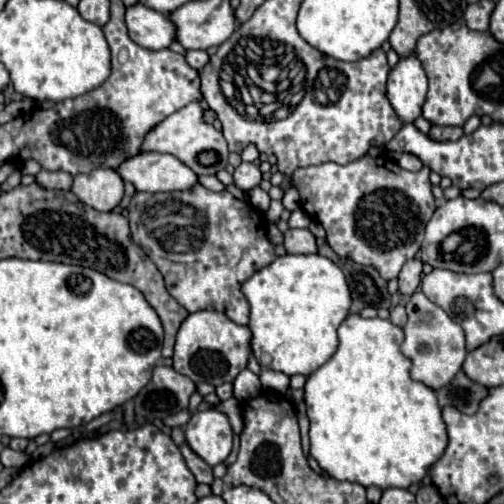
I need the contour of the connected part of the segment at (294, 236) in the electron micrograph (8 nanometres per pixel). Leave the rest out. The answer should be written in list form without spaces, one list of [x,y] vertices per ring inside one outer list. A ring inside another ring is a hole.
[[[288,228],[284,232],[284,248],[288,254],[314,254],[316,252],[316,238],[310,230]]]

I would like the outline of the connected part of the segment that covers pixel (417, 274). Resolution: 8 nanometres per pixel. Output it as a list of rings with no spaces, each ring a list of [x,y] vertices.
[[[408,260],[398,276],[398,284],[400,284],[400,294],[408,294],[412,296],[416,292],[416,288],[420,286],[422,280],[422,262],[420,260]]]

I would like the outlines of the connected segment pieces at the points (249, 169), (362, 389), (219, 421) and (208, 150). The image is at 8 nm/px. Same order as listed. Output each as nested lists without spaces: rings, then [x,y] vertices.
[[[242,162],[242,164],[234,170],[232,178],[234,178],[234,186],[236,186],[236,188],[248,192],[248,190],[252,190],[254,186],[260,184],[262,174],[260,174],[260,170],[258,170],[256,164],[252,164],[252,162]]]
[[[348,314],[338,328],[340,346],[338,352],[316,372],[312,372],[304,384],[304,402],[310,418],[310,454],[336,480],[358,482],[378,488],[408,488],[420,482],[430,466],[442,456],[448,436],[442,422],[436,392],[426,384],[410,378],[412,362],[400,352],[404,330],[382,318],[362,318],[360,314]]]
[[[204,410],[192,414],[186,428],[186,442],[208,466],[216,466],[226,460],[232,450],[232,426],[226,414],[218,410]]]
[[[192,102],[172,116],[164,118],[148,136],[144,136],[142,150],[152,150],[152,152],[164,152],[176,156],[182,164],[192,168],[196,174],[216,174],[228,164],[228,148],[224,136],[214,130],[214,126],[206,124],[202,120],[202,106],[198,102]]]

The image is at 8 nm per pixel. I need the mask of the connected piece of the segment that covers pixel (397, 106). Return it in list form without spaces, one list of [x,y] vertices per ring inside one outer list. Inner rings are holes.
[[[410,54],[398,60],[388,74],[388,100],[406,124],[420,116],[428,92],[428,78],[420,60]]]

